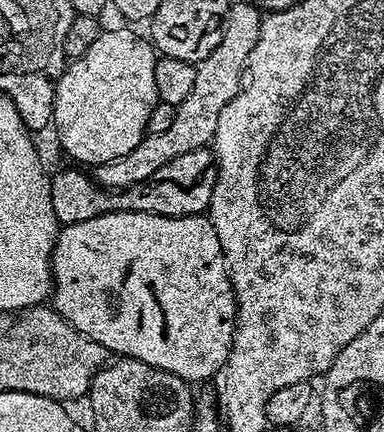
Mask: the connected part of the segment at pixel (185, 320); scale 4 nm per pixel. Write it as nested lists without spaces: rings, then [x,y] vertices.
[[[109,212],[100,214],[100,218],[88,218],[88,222],[65,225],[59,231],[54,243],[50,259],[50,272],[54,276],[52,289],[54,311],[59,312],[77,332],[92,338],[92,342],[100,342],[100,346],[104,346],[107,353],[148,362],[148,366],[156,366],[168,374],[176,374],[187,382],[206,380],[209,376],[217,377],[221,373],[222,367],[226,365],[226,359],[232,350],[234,341],[234,321],[238,318],[238,303],[234,297],[230,271],[226,269],[224,250],[220,246],[220,238],[216,238],[216,226],[212,226],[209,215],[161,216],[147,212]]]

